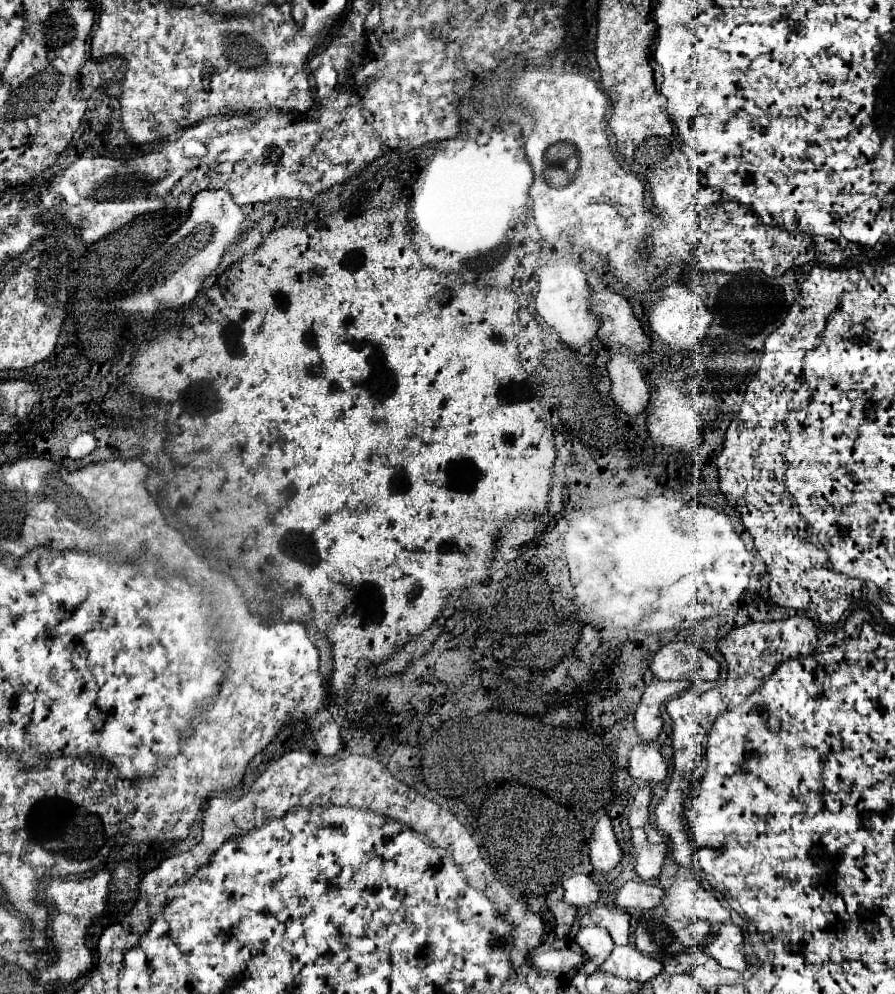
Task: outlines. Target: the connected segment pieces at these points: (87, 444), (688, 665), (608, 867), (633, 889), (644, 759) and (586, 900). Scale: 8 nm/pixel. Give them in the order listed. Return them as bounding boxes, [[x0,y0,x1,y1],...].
[[67,432,95,460],[651,642,721,680],[589,816,623,872],[615,882,663,910],[629,744,667,782],[563,874,601,906]]

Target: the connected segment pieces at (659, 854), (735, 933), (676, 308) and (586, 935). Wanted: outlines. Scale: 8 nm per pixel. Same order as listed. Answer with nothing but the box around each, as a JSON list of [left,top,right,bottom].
[[633,830,667,880],[705,924,751,972],[645,284,713,352],[575,926,615,974]]

